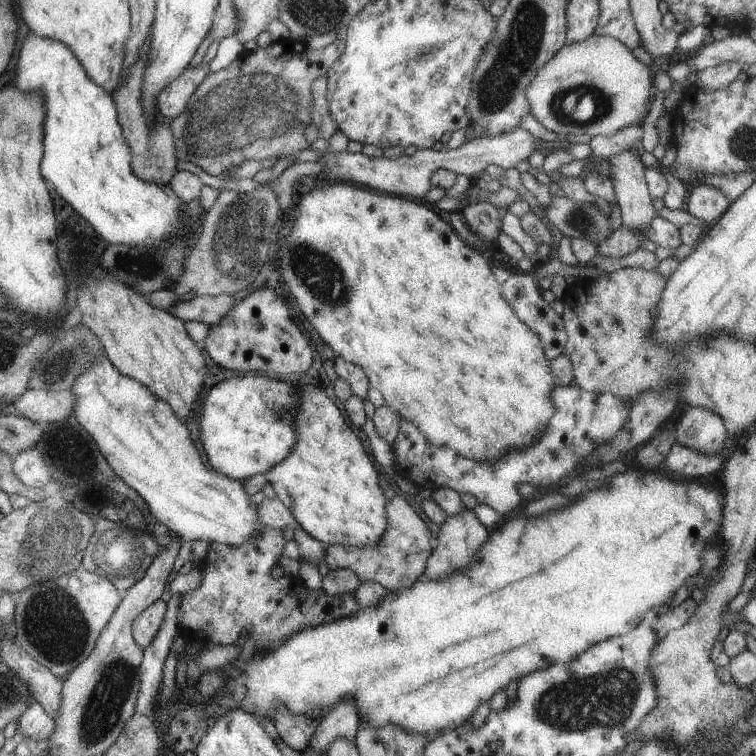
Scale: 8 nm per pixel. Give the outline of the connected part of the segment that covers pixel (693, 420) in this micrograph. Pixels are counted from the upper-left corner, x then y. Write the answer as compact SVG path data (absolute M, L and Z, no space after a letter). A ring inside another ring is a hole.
M690 407L676 425L676 442L691 450L712 455L723 450L725 421L710 409Z

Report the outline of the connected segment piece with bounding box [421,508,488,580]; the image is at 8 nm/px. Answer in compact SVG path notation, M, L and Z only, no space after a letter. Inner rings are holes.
M461 509L457 514L448 516L438 525L437 544L431 556L426 560L426 568L421 574L423 579L442 579L453 571L469 567L479 548L488 539L487 530L479 524L471 509Z

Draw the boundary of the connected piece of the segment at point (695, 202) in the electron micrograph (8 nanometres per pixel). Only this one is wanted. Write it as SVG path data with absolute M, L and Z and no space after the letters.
M706 184L689 188L685 199L686 212L705 223L716 221L730 203L721 191Z

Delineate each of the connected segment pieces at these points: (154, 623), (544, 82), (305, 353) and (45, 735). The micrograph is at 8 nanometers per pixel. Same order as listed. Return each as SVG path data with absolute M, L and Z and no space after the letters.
M157 599L145 608L133 622L134 641L142 648L149 646L166 614L166 602Z
M591 34L581 42L566 43L537 72L525 95L530 113L552 133L608 137L643 118L651 90L649 76L649 70L633 58L622 41Z
M258 288L257 290L247 294L244 298L235 302L229 314L223 316L214 325L209 325L207 336L201 345L207 351L209 360L213 360L215 364L223 366L223 368L231 368L237 372L249 372L249 370L265 370L268 374L301 374L305 372L311 362L313 362L313 350L309 348L307 340L303 338L303 334L299 332L299 328L295 326L295 322L289 316L287 306L283 304L283 300L275 294L275 290L270 288Z
M39 703L29 705L16 722L16 732L34 741L47 741L54 731L54 720Z

